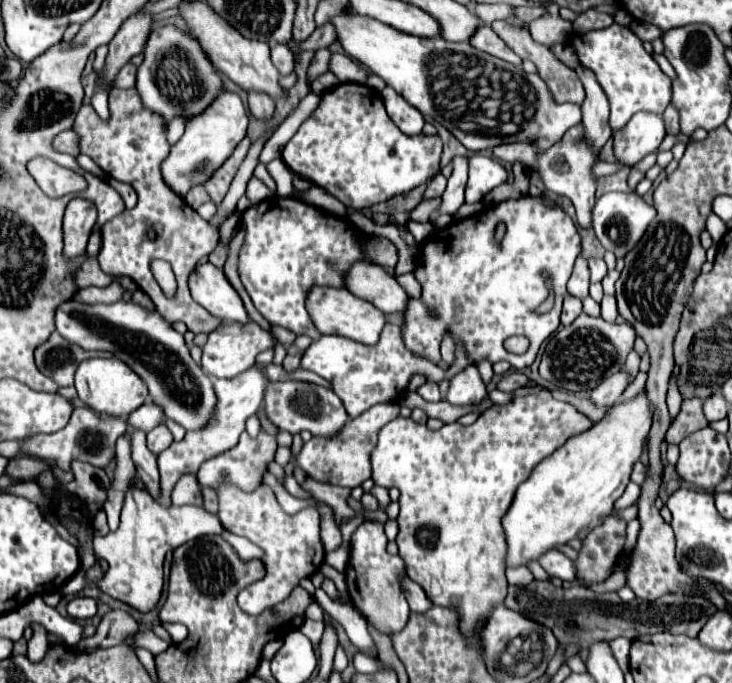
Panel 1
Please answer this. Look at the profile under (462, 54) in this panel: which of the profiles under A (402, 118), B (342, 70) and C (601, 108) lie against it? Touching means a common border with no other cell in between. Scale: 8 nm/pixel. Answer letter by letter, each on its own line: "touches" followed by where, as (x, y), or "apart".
A: touches (406, 100)
B: touches (355, 61)
C: touches (581, 112)

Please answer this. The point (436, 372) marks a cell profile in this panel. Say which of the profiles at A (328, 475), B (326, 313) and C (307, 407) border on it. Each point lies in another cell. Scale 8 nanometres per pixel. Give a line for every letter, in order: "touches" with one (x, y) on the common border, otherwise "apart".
A: touches (371, 406)
B: touches (354, 339)
C: touches (341, 401)

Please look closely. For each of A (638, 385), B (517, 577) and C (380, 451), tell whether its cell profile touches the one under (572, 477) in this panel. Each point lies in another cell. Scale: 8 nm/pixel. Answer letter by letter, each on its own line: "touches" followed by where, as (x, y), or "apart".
A: touches (634, 395)
B: touches (516, 567)
C: touches (523, 482)

